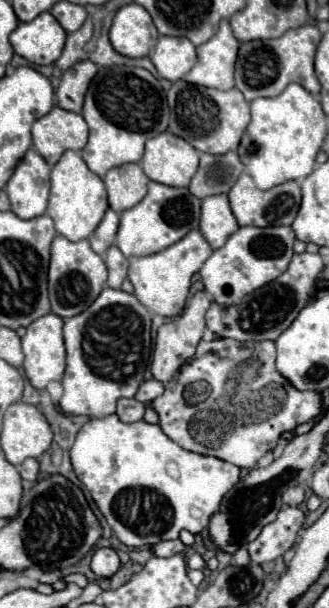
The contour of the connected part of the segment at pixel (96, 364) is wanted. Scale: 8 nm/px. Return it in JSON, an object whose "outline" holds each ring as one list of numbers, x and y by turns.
{"outline":[[103,288,85,312,65,320,63,338,67,368,59,408,65,414,103,418,115,412,119,398,135,396,151,356,151,312,133,294]]}

